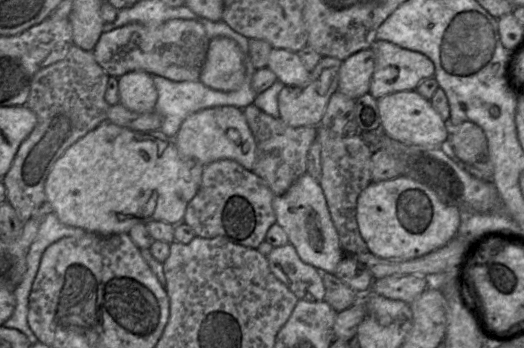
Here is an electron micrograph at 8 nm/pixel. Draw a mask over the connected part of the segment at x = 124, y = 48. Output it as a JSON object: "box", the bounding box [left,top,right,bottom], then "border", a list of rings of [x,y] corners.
{"box":[92,19,210,81],"border":[[[171,19],[157,27],[134,22],[102,32],[92,50],[97,63],[109,76],[120,77],[131,71],[144,71],[172,81],[197,81],[210,40],[204,26],[187,19]]]}

